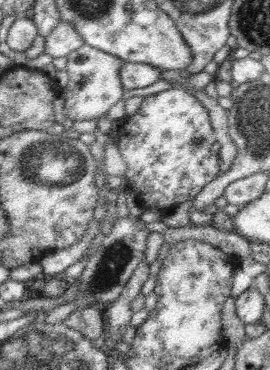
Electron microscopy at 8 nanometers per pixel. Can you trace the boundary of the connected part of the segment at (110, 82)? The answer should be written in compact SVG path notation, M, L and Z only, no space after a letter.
M82 44L78 49L71 51L66 59L69 82L63 92L65 101L63 113L74 122L107 115L110 107L120 101L120 97L124 95L125 89L120 79L120 70L124 61L88 44Z

